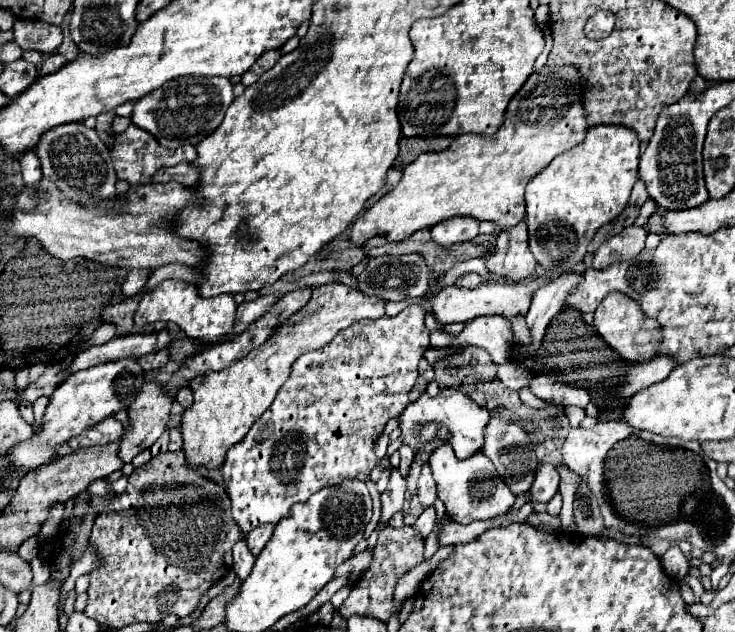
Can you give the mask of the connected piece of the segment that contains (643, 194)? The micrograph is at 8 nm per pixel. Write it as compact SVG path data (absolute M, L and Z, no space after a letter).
M638 179L632 189L628 205L642 206L644 202L648 199L648 197L648 192L644 182Z

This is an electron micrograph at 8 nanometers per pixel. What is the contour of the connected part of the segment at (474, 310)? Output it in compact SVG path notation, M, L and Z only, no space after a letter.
M536 277L532 281L520 281L520 283L514 283L514 285L482 283L476 289L464 289L464 287L452 285L452 287L444 287L434 297L430 297L428 299L428 309L440 325L468 323L468 321L472 321L476 317L484 317L484 315L502 315L502 317L512 321L514 317L524 317L528 313L532 295L548 283L550 283L550 277Z

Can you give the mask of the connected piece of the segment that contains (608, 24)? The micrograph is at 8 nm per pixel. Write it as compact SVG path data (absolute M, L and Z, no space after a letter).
M596 13L586 23L586 35L588 35L588 39L602 39L602 37L610 35L612 27L614 27L612 13Z

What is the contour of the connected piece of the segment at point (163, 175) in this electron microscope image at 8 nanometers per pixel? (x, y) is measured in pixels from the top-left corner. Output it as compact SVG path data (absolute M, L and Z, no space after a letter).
M178 163L174 167L164 167L160 171L154 173L152 181L154 183L168 183L168 181L176 181L184 187L194 187L198 183L198 169L192 167L190 163Z

